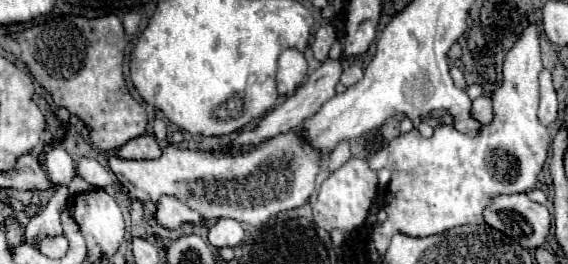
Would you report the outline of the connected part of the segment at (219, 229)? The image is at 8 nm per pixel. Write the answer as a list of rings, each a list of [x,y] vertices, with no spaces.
[[[217,219],[209,229],[209,243],[213,247],[235,247],[243,241],[243,225],[235,219]]]

